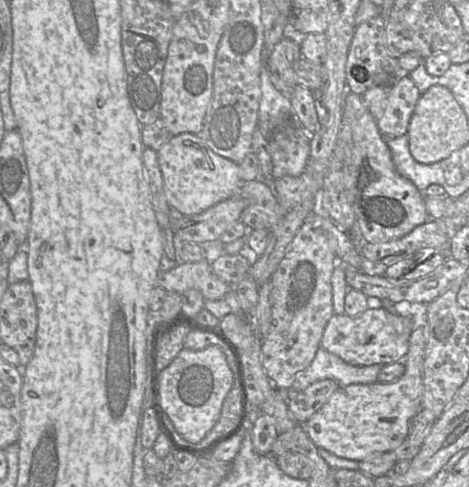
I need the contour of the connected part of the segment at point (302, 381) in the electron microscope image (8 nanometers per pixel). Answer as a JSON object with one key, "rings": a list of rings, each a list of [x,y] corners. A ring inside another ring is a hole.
{"rings":[[[319,348],[311,364],[296,375],[289,390],[301,392],[315,382],[324,379],[335,380],[340,387],[351,384],[372,384],[377,382],[382,366],[380,364],[351,365],[339,356]]]}

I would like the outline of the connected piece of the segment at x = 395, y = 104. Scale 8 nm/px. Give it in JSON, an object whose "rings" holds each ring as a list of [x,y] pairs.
{"rings":[[[409,76],[392,86],[383,115],[377,119],[377,127],[384,137],[401,137],[407,134],[411,116],[420,96],[420,91]]]}

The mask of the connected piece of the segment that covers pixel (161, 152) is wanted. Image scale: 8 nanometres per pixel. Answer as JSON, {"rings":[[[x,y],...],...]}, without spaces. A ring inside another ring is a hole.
{"rings":[[[198,134],[172,136],[157,150],[157,160],[165,198],[169,206],[183,216],[201,214],[241,191],[239,164],[214,153]]]}

